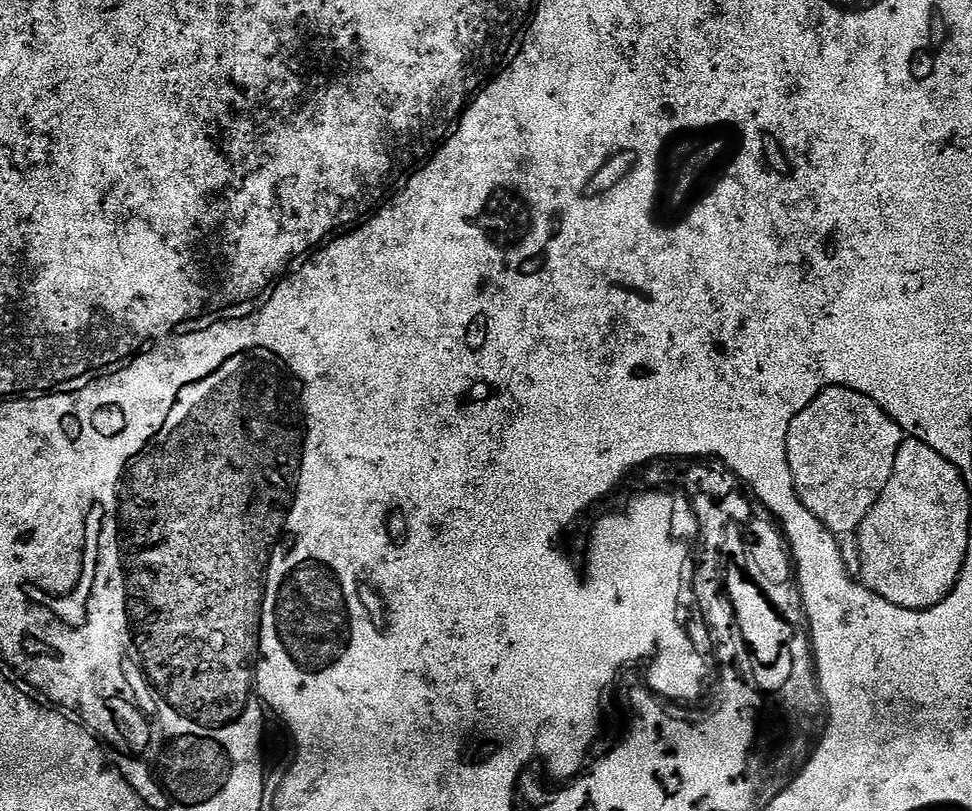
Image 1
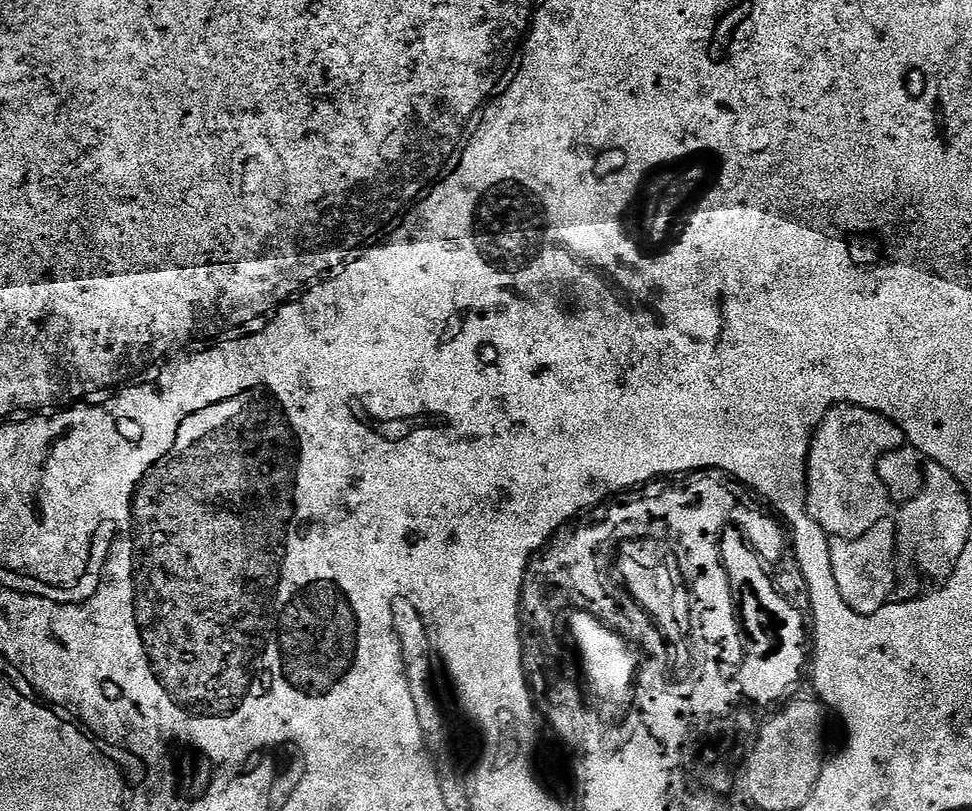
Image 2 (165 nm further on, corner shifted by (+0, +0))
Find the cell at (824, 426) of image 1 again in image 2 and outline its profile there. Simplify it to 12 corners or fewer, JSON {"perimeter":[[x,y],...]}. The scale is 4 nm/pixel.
{"perimeter":[[837,404],[808,451],[810,518],[834,540],[889,515],[878,462],[904,431]]}

